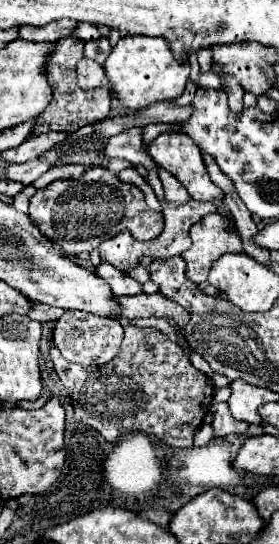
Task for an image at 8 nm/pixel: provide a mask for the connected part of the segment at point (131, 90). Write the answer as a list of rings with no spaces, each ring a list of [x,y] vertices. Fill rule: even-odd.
[[[122,36],[104,62],[104,72],[106,82],[120,104],[130,110],[140,110],[154,102],[174,100],[182,96],[190,76],[190,64],[174,60],[174,54],[170,48],[166,48],[166,40],[154,40],[150,36]]]

